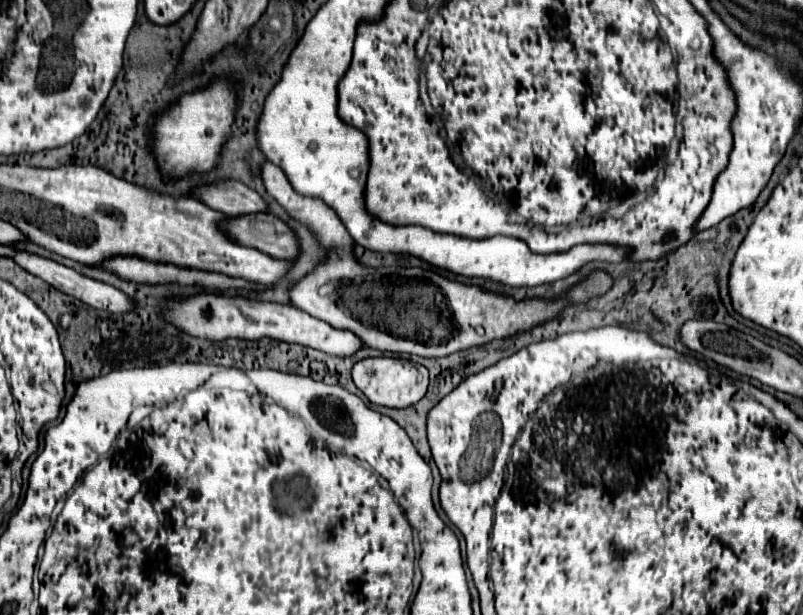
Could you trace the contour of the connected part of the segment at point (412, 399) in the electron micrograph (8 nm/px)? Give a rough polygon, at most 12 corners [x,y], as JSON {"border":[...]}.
{"border":[[366,358],[352,380],[376,406],[406,408],[428,380],[404,358]]}

